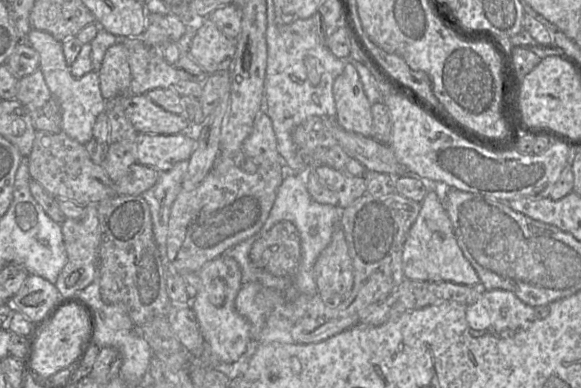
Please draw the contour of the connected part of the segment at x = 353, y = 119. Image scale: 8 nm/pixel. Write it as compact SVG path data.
M347 63L335 79L333 96L336 106L334 120L348 132L365 137L372 136L372 104L368 101L358 72L352 63Z

